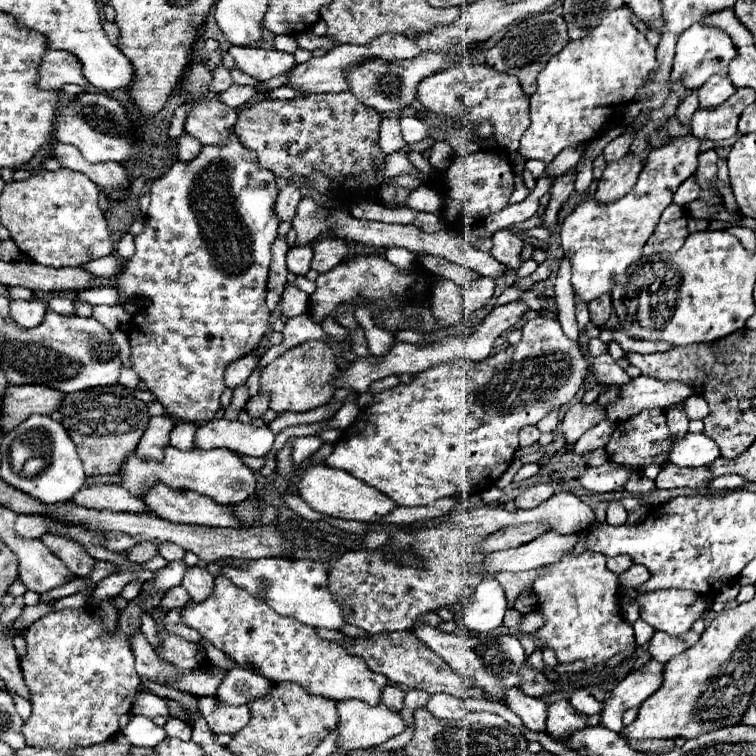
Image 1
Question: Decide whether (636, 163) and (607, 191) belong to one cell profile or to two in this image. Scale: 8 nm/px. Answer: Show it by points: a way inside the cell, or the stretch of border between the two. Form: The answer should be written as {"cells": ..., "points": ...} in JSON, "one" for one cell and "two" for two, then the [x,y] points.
{"cells":"one","points":[[616,177]]}

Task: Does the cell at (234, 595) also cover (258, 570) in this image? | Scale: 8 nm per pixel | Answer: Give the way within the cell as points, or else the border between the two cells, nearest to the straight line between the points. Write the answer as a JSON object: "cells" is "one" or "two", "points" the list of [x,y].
{"cells":"two","points":[[220,575],[226,576],[236,586],[244,588],[252,596],[261,598],[280,616],[291,616],[293,619],[298,620],[298,622],[314,628]]}

